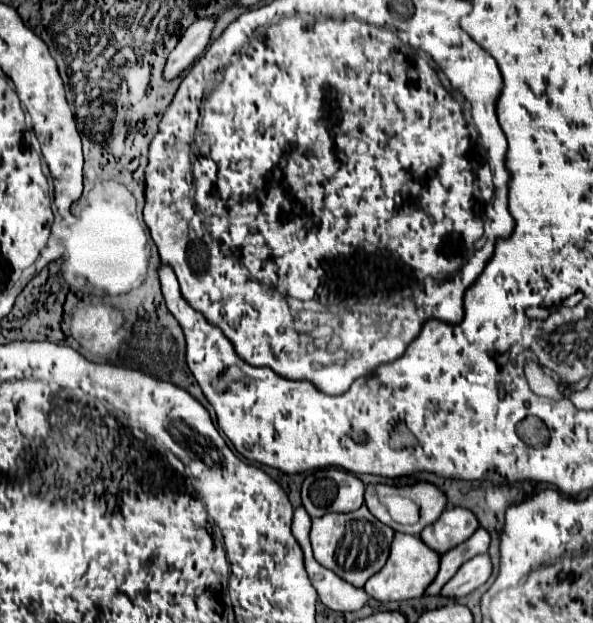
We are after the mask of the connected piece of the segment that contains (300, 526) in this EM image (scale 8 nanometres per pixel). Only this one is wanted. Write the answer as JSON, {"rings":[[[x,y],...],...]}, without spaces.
{"rings":[[[298,507],[294,511],[294,519],[292,519],[292,535],[296,537],[296,541],[300,543],[302,551],[304,551],[304,557],[306,557],[306,563],[316,563],[314,555],[312,555],[312,547],[310,547],[310,515],[304,507]]]}

